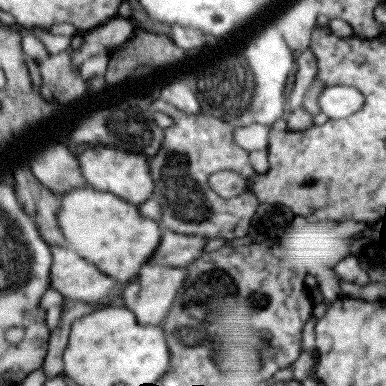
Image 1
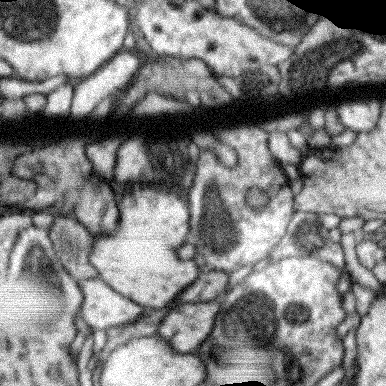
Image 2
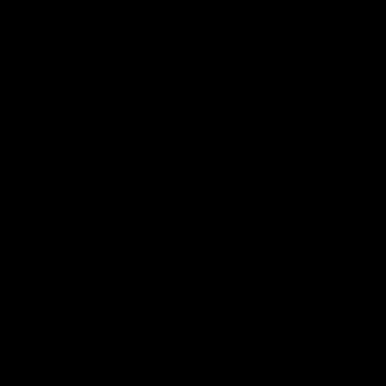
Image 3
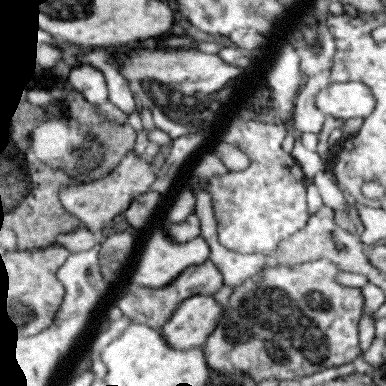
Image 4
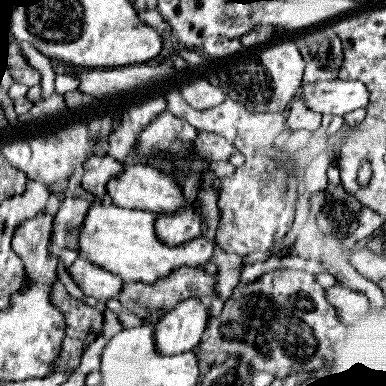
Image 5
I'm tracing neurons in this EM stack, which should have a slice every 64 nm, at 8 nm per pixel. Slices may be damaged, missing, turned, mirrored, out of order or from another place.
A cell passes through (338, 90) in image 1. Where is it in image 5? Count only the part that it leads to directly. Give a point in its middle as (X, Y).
(331, 98)

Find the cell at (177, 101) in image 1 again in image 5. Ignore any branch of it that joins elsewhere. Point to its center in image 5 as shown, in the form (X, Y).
(199, 92)

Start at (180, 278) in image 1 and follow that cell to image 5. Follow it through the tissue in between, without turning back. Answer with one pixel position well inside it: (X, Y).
(177, 332)

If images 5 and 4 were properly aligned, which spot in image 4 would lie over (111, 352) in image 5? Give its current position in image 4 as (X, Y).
(108, 350)

